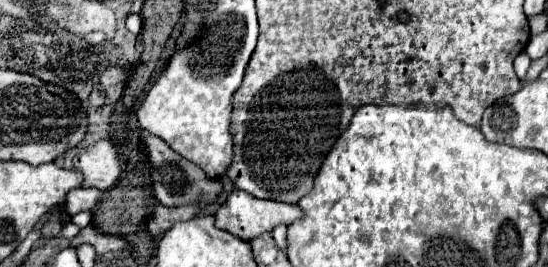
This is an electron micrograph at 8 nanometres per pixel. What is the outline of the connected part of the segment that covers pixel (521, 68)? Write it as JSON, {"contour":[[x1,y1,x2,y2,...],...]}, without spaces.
{"contour":[[522,51,522,53,516,57,516,61,514,61,514,69,516,69,518,79,524,79,524,77,526,77,528,67,530,67,530,57,528,57,528,55]]}

